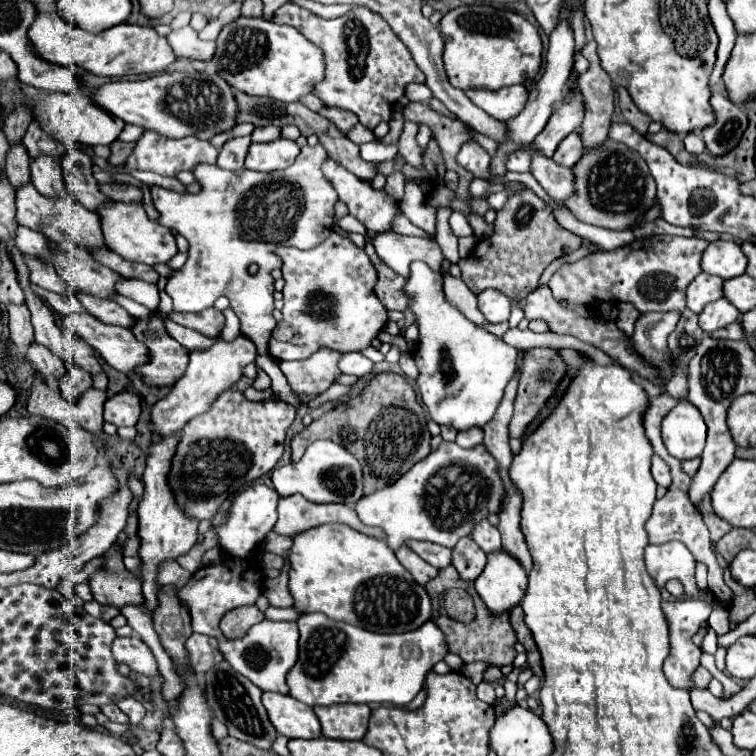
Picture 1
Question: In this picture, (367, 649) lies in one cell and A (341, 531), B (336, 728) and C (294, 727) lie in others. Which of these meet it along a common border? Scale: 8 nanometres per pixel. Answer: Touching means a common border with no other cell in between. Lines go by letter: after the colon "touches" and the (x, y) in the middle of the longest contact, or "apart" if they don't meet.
A: touches (364, 627)
B: touches (341, 703)
C: touches (299, 700)

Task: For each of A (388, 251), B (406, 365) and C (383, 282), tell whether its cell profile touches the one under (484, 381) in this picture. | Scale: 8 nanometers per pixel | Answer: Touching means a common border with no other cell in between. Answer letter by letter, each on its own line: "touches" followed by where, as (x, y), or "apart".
A: touches (421, 261)
B: touches (415, 364)
C: touches (405, 294)

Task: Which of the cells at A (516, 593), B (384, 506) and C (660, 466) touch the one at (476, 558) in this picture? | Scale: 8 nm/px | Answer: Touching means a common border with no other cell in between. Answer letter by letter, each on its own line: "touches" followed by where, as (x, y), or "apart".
A: touches (483, 568)
B: touches (459, 539)
C: apart

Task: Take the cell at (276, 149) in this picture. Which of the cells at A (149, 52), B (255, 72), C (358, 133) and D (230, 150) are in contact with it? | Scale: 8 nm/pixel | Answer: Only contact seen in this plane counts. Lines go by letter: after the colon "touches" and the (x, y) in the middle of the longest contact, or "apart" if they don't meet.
A: apart
B: apart
C: apart
D: touches (246, 154)

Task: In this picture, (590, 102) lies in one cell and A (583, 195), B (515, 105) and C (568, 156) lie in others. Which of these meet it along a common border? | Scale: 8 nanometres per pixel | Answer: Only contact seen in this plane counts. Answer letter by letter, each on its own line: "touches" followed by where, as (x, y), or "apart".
A: touches (597, 146)
B: apart
C: touches (581, 138)

